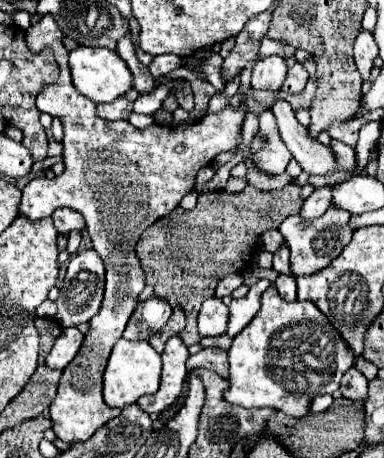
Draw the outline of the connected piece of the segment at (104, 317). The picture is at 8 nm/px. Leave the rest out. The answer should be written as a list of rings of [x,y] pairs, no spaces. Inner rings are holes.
[[[43,16],[43,20],[35,26],[29,26],[25,30],[25,42],[31,52],[39,54],[41,50],[49,48],[55,56],[55,62],[59,66],[59,78],[47,86],[41,88],[37,94],[37,108],[41,112],[47,112],[51,116],[59,116],[65,124],[65,136],[63,136],[63,156],[65,156],[65,172],[61,176],[55,176],[53,180],[31,180],[23,188],[23,198],[19,204],[19,216],[25,216],[29,220],[41,220],[51,216],[57,208],[71,208],[83,214],[89,236],[93,240],[95,252],[103,258],[105,262],[105,272],[107,272],[107,286],[105,286],[105,296],[99,312],[93,316],[89,322],[89,332],[85,334],[83,346],[77,352],[77,356],[69,362],[69,366],[63,370],[63,376],[59,380],[59,390],[57,396],[51,404],[51,422],[53,422],[53,432],[59,440],[63,442],[81,442],[89,440],[89,436],[101,428],[101,424],[109,422],[111,418],[119,416],[119,408],[109,408],[103,402],[103,370],[107,366],[107,358],[115,346],[115,342],[123,336],[123,330],[133,316],[133,310],[137,306],[137,296],[145,288],[145,270],[141,266],[141,260],[135,252],[135,244],[143,230],[147,230],[155,220],[161,216],[167,216],[171,210],[175,210],[181,202],[181,198],[193,190],[195,186],[195,176],[197,172],[207,166],[219,152],[233,150],[237,146],[237,140],[241,136],[241,126],[245,112],[249,110],[245,102],[239,102],[239,106],[227,106],[225,110],[217,114],[207,114],[201,118],[195,126],[165,126],[165,124],[151,124],[147,128],[135,128],[127,120],[103,120],[95,112],[95,102],[89,98],[81,96],[75,92],[69,76],[69,66],[67,66],[67,50],[61,42],[63,32],[57,28],[53,16]]]

